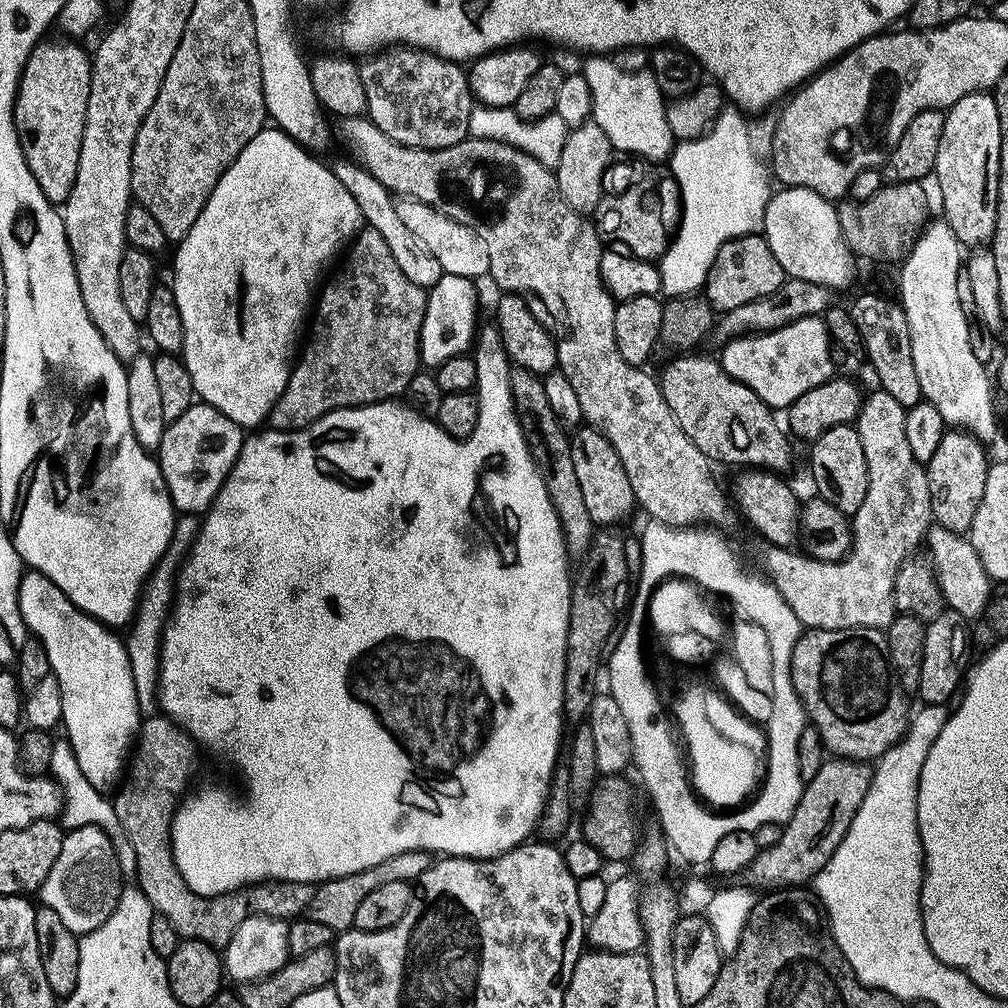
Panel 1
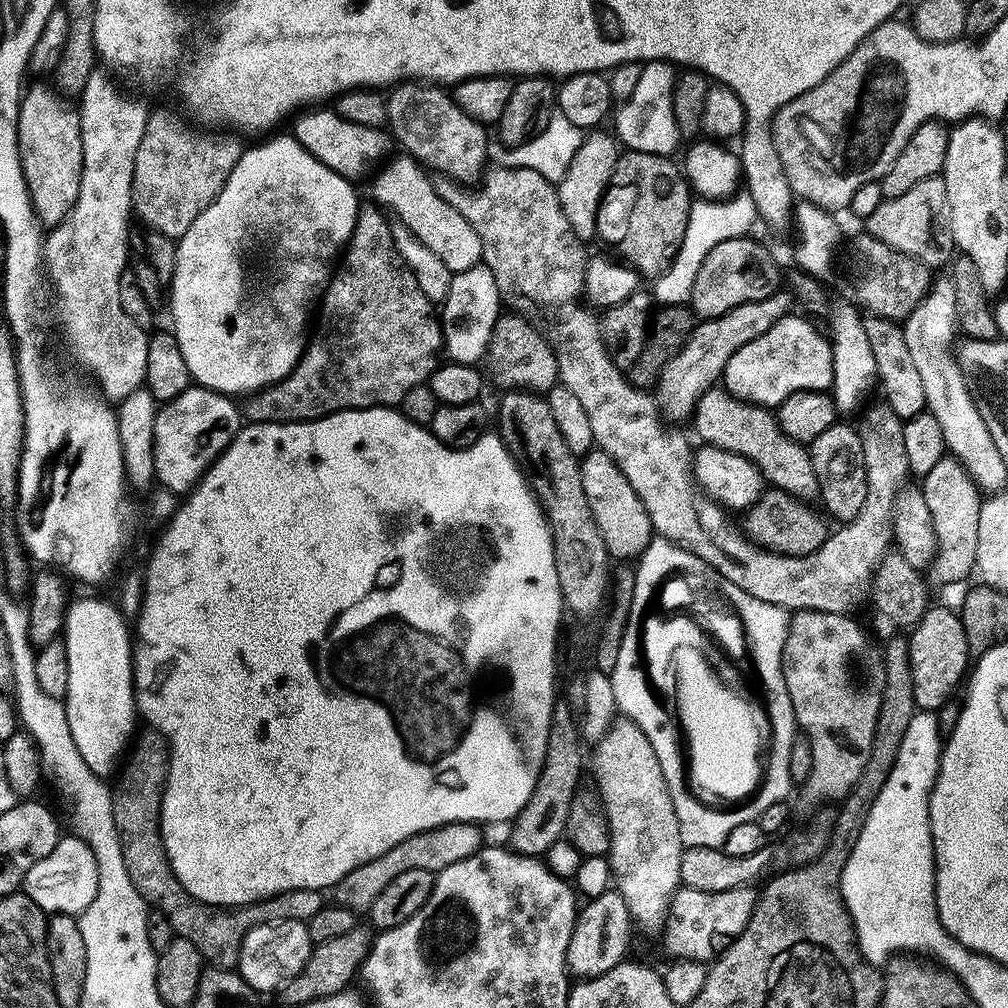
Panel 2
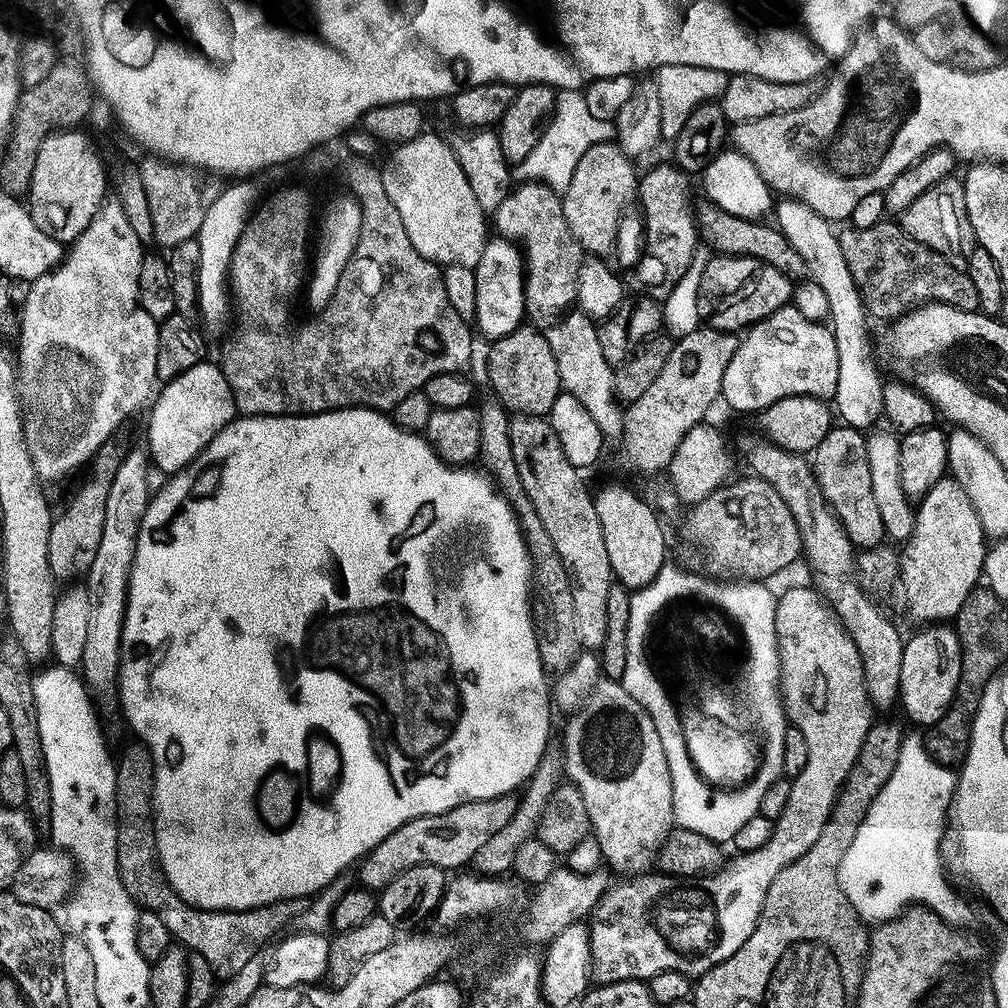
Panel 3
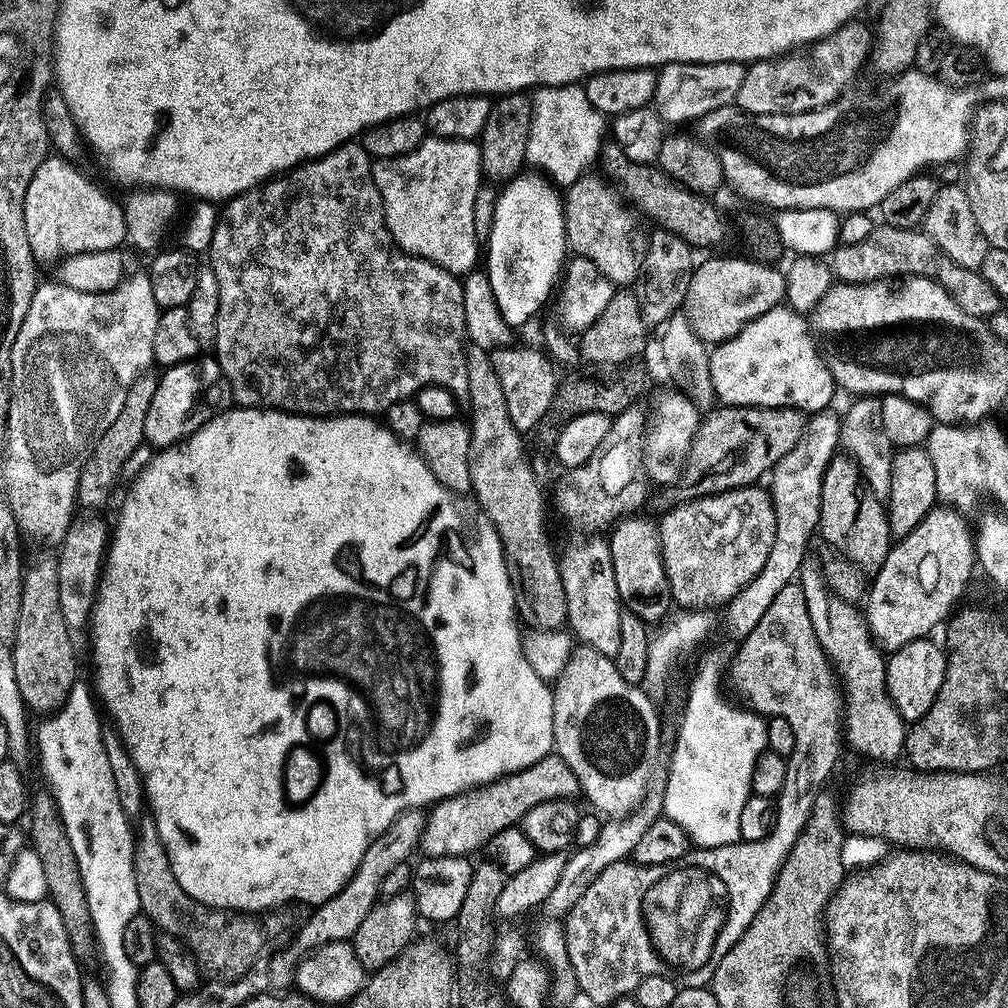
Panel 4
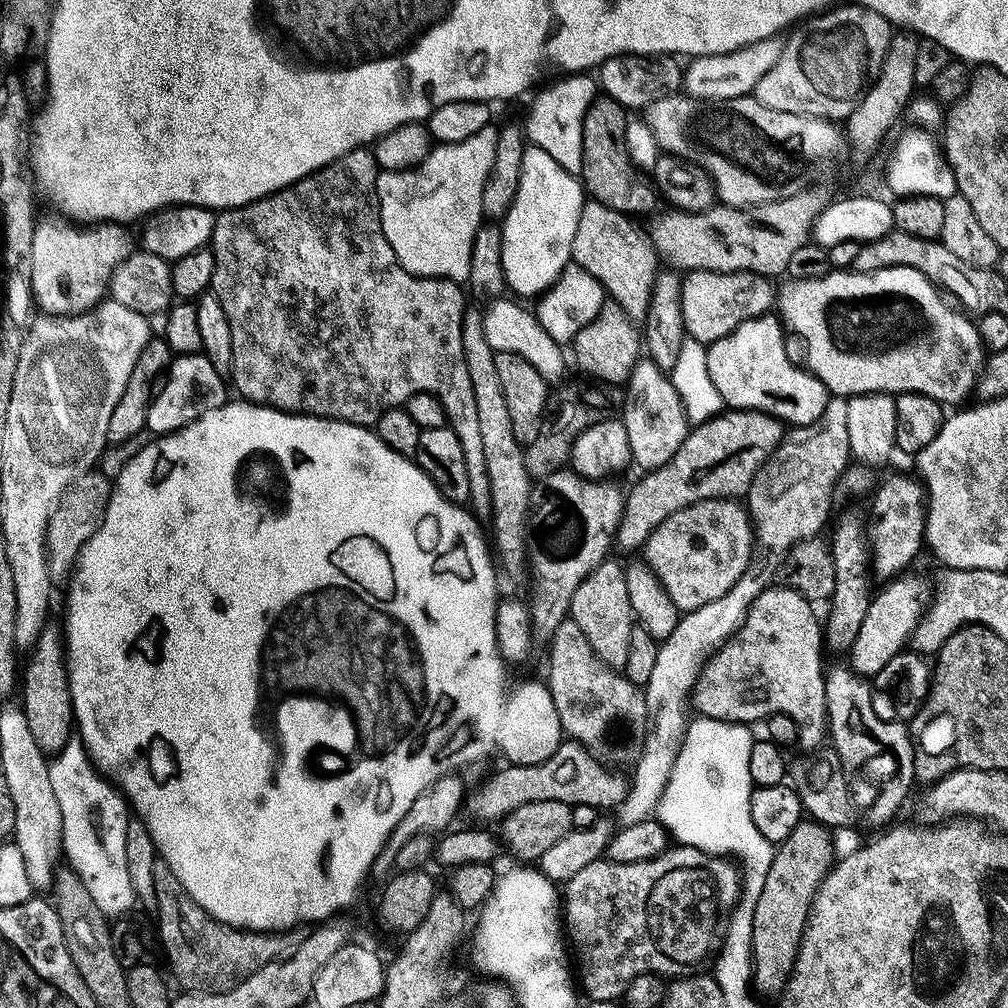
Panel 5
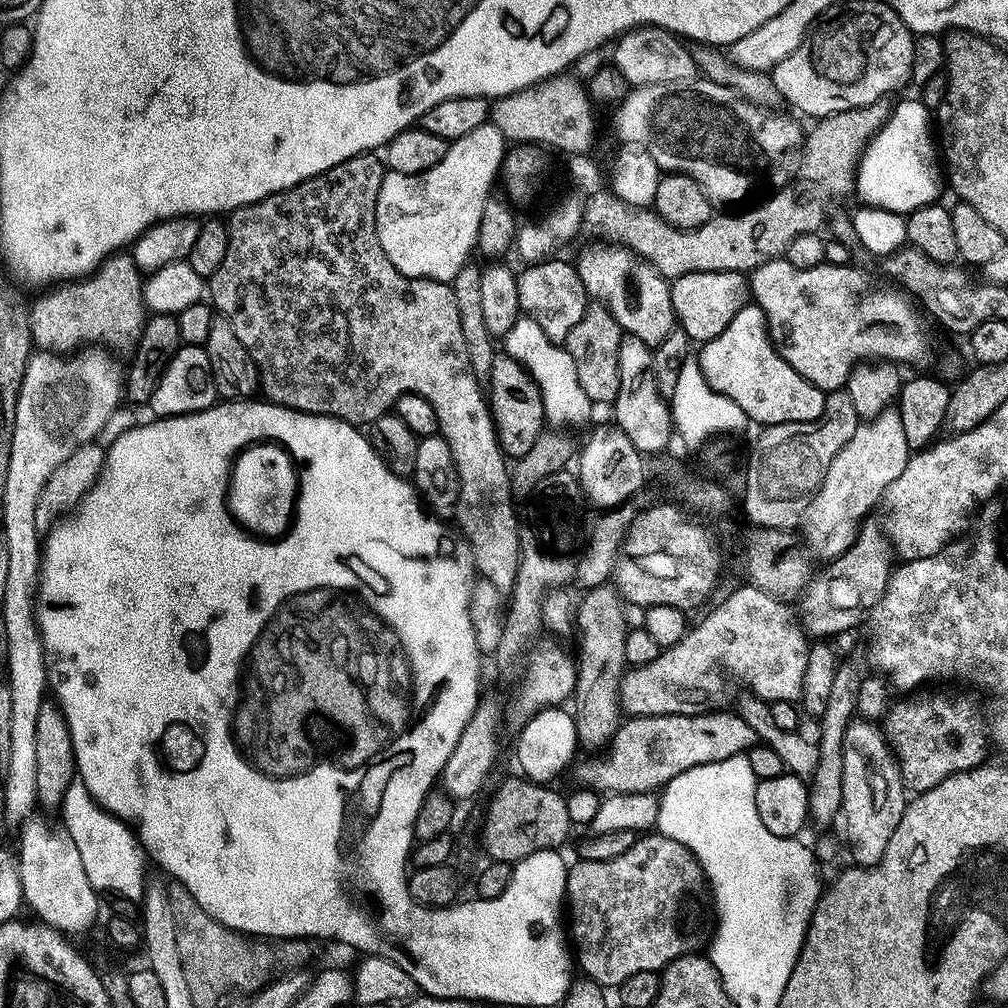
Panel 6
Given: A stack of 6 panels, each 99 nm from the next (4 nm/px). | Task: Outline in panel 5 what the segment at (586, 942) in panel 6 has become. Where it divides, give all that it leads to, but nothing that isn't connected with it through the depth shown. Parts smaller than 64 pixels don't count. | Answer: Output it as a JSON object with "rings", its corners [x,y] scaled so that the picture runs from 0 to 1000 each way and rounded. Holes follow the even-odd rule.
{"rings":[[[684,837],[664,839],[651,850],[641,854],[625,855],[624,857],[604,856],[599,851],[583,854],[583,857],[577,859],[577,863],[573,863],[573,867],[569,867],[569,871],[562,874],[558,881],[558,917],[562,922],[563,932],[565,934],[565,944],[569,949],[569,960],[573,965],[573,976],[578,987],[580,984],[584,993],[614,993],[618,989],[621,978],[625,978],[625,970],[629,970],[638,964],[652,964],[653,967],[660,970],[689,968],[697,965],[701,961],[698,959],[701,956],[703,959],[709,953],[714,941],[718,938],[718,930],[722,927],[722,908],[734,896],[735,884],[736,869],[731,858],[725,852],[716,849],[703,849],[696,843],[686,841]]]}

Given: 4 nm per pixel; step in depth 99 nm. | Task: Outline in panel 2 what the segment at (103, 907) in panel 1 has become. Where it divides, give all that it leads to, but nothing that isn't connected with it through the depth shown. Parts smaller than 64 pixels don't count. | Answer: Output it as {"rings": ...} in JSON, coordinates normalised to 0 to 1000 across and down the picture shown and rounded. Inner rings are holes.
{"rings":[[[74,827],[61,828],[58,839],[36,856],[30,867],[26,867],[22,878],[23,888],[31,891],[45,907],[61,905],[66,909],[78,910],[80,905],[93,895],[93,887],[97,887],[97,855],[93,851],[93,843]]]}

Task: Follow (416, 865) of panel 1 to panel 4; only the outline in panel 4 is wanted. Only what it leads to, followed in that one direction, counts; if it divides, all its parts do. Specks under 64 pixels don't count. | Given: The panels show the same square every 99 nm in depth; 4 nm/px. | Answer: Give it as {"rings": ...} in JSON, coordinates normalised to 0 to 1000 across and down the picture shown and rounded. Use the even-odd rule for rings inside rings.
{"rings":[[[542,748],[529,758],[506,765],[485,778],[473,778],[441,794],[434,794],[424,803],[421,811],[421,819],[415,830],[416,844],[421,844],[422,850],[467,850],[468,845],[475,841],[477,844],[492,827],[515,818],[521,808],[534,800],[534,796],[562,794],[575,789],[575,778],[560,753]]]}

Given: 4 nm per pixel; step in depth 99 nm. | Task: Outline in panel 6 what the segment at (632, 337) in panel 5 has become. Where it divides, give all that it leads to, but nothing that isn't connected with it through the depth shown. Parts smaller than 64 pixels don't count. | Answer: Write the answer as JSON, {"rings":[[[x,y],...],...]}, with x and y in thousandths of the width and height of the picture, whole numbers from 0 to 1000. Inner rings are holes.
{"rings":[[[584,301],[581,312],[577,312],[575,316],[567,326],[565,331],[562,331],[559,344],[569,355],[569,367],[573,371],[573,379],[577,382],[577,388],[581,395],[585,395],[588,402],[603,401],[610,402],[613,391],[613,343],[617,343],[617,335],[621,330],[613,323],[613,315],[605,312],[605,308],[600,302]]]}

